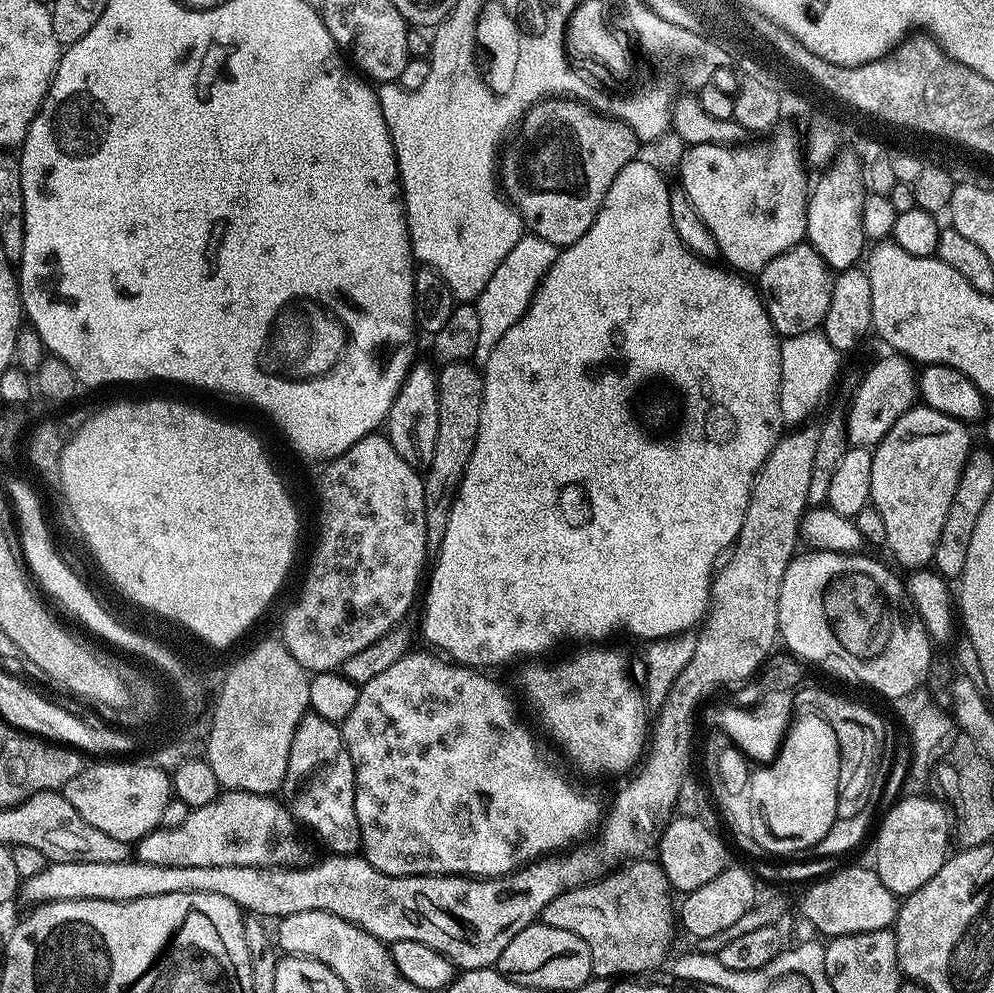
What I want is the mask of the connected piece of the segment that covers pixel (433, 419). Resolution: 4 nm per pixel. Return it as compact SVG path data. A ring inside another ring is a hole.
M415 361L408 369L399 393L388 411L386 435L395 452L415 468L426 468L432 463L438 438L438 414L440 413L439 373L428 362Z

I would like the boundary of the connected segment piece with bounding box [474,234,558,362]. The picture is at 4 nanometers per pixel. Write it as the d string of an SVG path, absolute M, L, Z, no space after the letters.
M525 234L520 237L514 250L510 250L510 254L502 258L498 270L494 270L490 282L486 282L486 290L482 290L482 294L474 301L478 310L478 346L475 354L477 361L488 360L490 350L494 350L498 338L502 338L502 334L506 334L506 330L510 330L510 326L514 326L514 322L518 322L526 314L557 255L557 245L546 242L546 238Z

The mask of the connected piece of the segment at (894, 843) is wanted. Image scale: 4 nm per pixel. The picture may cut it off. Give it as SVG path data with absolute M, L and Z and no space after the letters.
M905 795L884 816L880 829L876 832L876 864L874 870L882 878L882 886L896 897L914 894L938 870L950 855L950 812L939 799L931 800L931 795Z

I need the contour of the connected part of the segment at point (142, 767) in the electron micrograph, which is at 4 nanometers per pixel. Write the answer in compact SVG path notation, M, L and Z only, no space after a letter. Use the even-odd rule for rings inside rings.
M151 762L145 764L89 763L62 789L64 796L94 826L130 846L162 825L162 810L173 799L172 782L165 769Z

